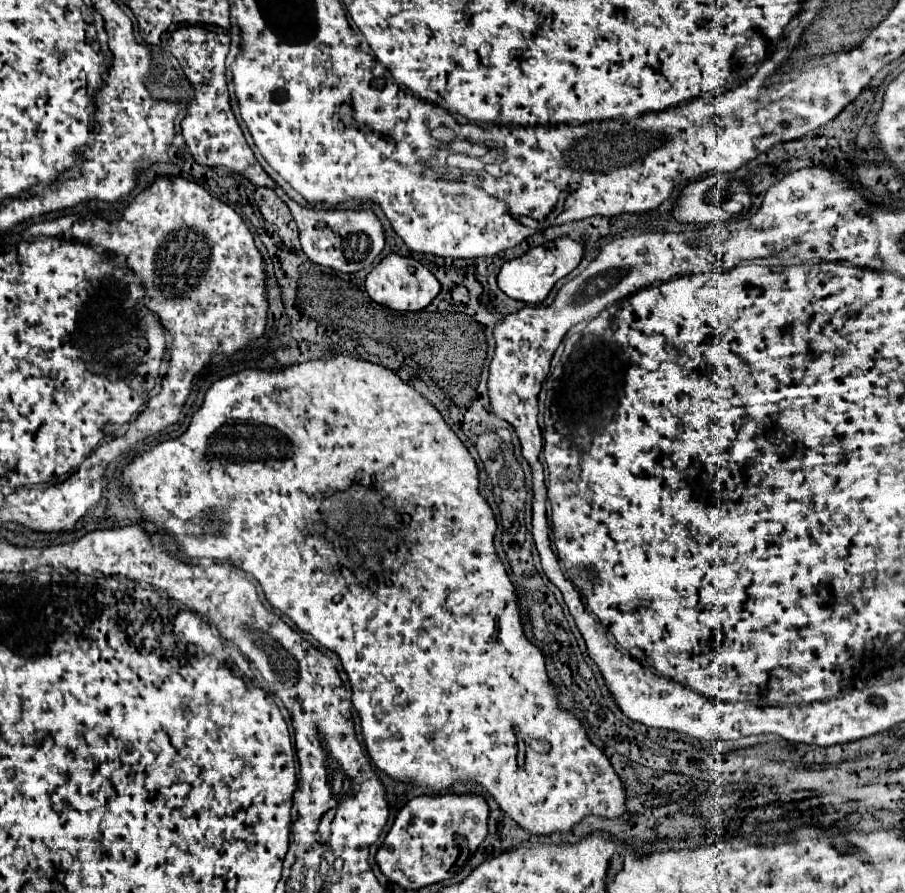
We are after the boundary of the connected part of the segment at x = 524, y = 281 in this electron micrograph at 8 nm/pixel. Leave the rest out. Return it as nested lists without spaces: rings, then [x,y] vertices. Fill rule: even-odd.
[[[561,236],[557,240],[551,240],[543,246],[531,248],[529,252],[525,252],[519,258],[513,258],[509,262],[505,262],[501,266],[501,272],[497,276],[499,288],[515,300],[523,300],[527,304],[537,304],[541,300],[547,298],[547,294],[551,292],[551,288],[555,286],[557,280],[565,278],[569,272],[573,272],[577,268],[577,264],[583,258],[583,248],[585,244],[581,240],[573,240],[569,236]]]

